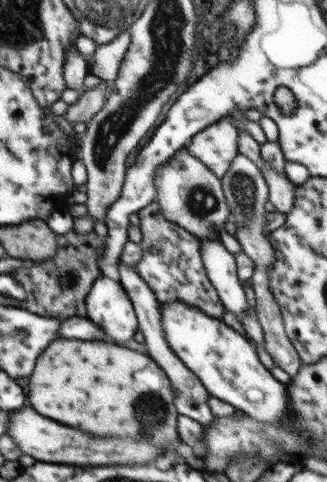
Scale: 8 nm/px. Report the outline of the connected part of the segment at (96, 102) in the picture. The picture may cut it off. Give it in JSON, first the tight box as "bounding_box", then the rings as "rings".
{"bounding_box":[63,81,108,123],"rings":[[[102,81],[92,90],[84,91],[80,98],[66,108],[63,121],[75,123],[89,121],[103,106],[106,100],[108,84]]]}

